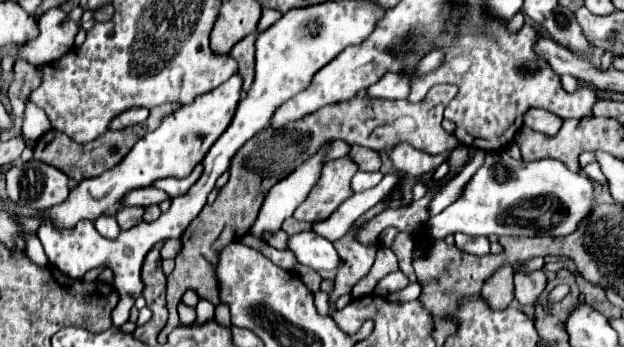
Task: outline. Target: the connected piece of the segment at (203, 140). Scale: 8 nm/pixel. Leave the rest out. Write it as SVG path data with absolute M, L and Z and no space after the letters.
M235 73L231 79L227 79L227 83L219 85L217 89L195 97L195 101L189 105L181 105L175 113L167 115L155 131L141 137L119 165L101 173L99 177L91 177L79 183L69 193L65 203L47 209L47 217L53 223L59 223L59 227L73 227L81 219L95 221L103 213L115 215L119 209L119 201L131 189L149 187L153 181L163 177L187 177L193 167L201 163L209 147L229 127L241 97L241 85L243 79L239 73Z

